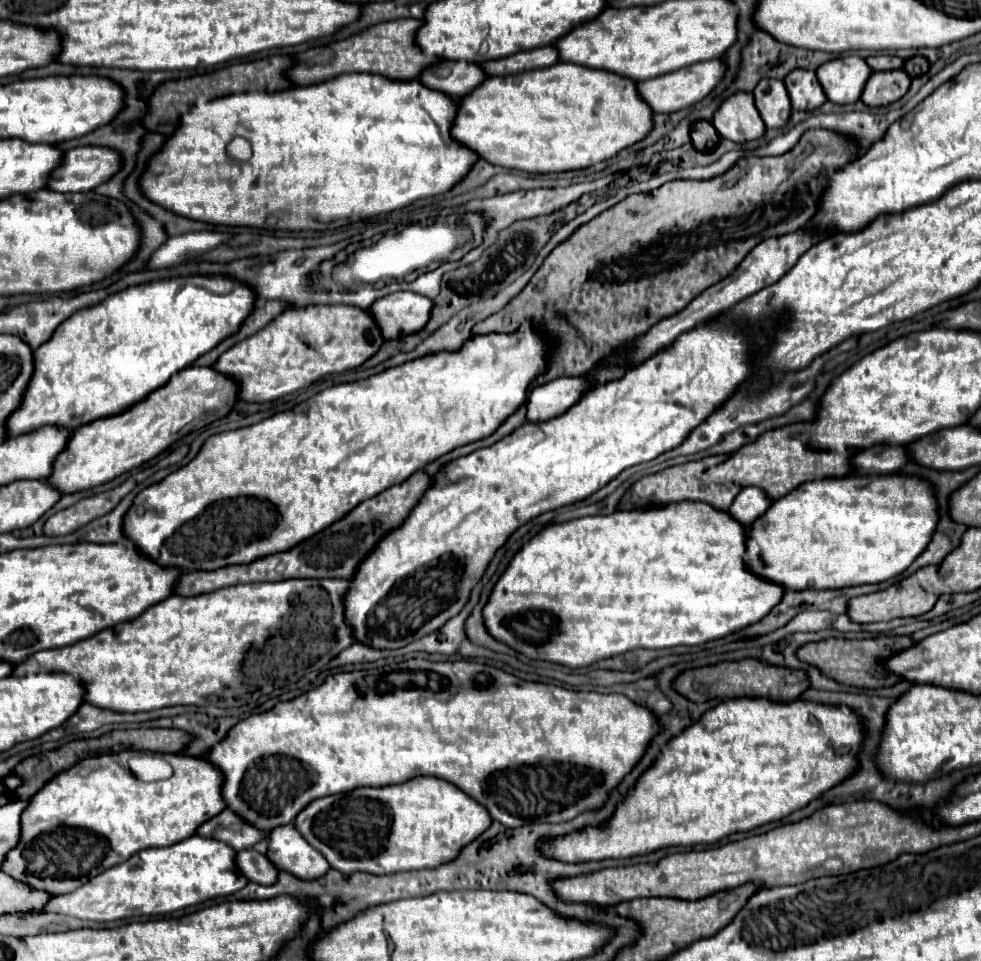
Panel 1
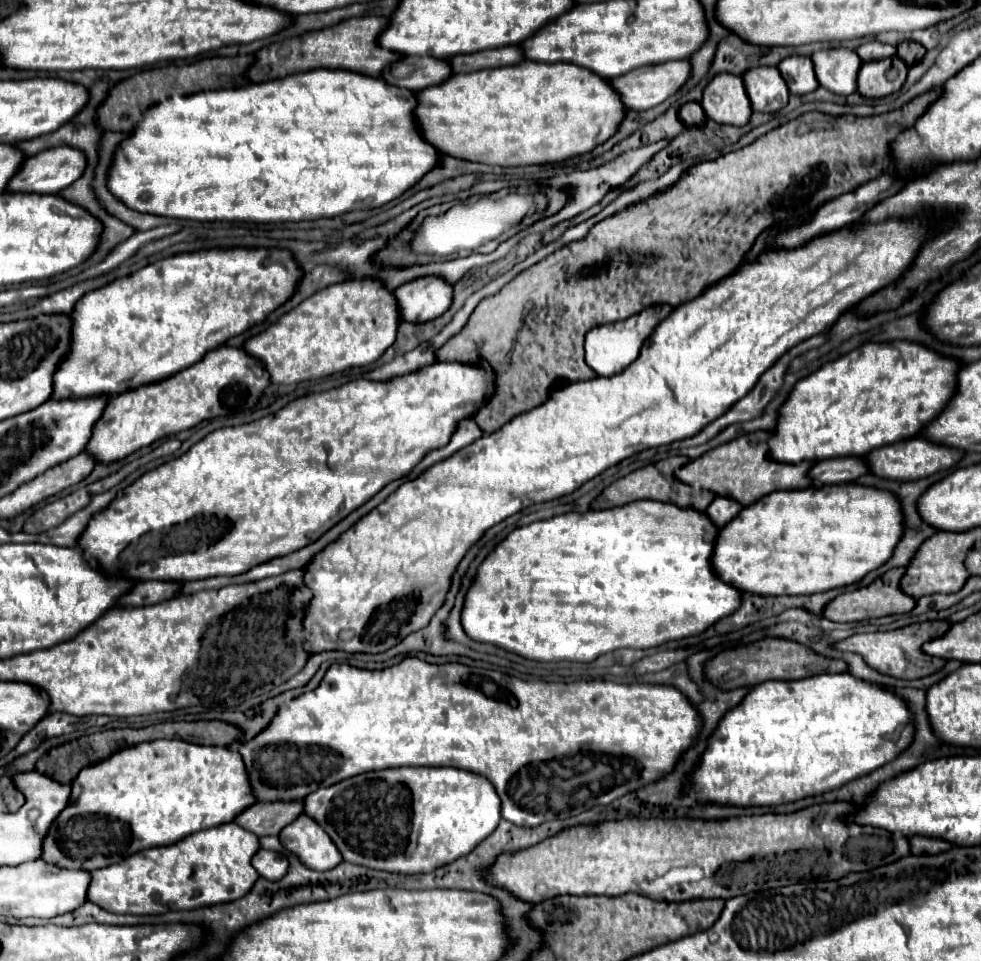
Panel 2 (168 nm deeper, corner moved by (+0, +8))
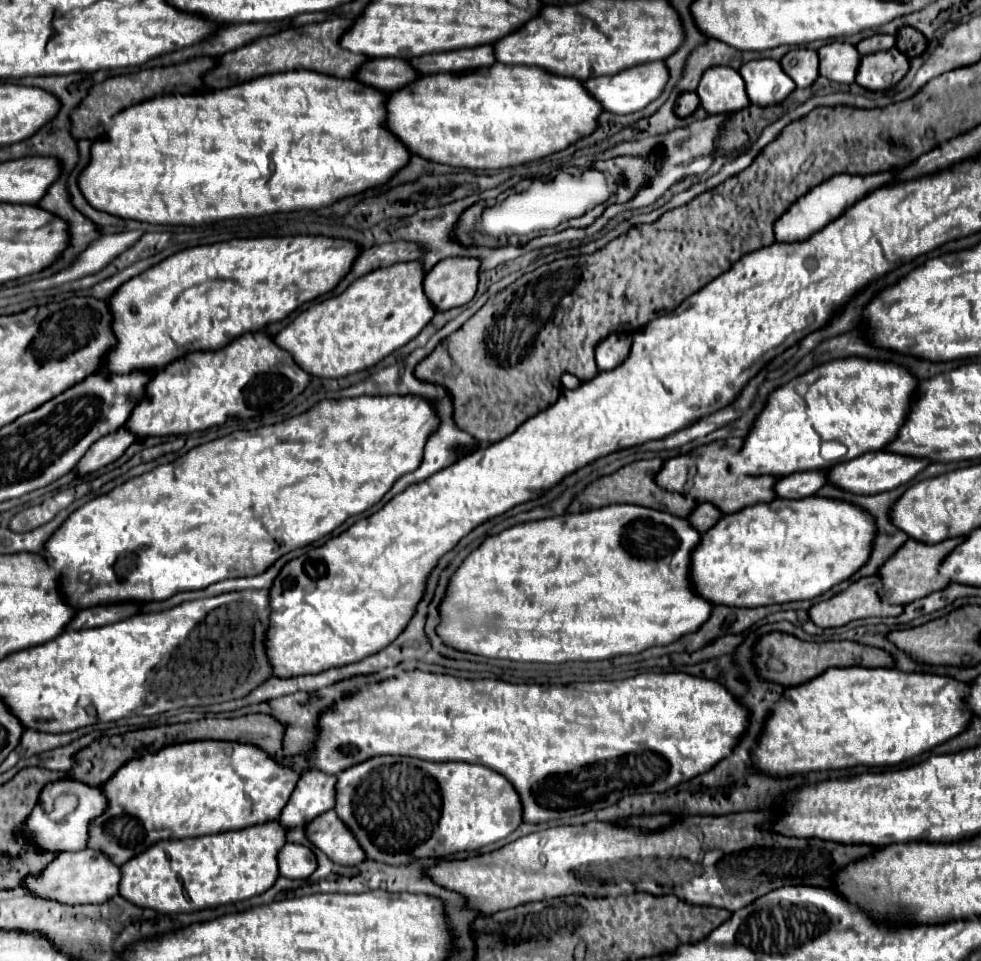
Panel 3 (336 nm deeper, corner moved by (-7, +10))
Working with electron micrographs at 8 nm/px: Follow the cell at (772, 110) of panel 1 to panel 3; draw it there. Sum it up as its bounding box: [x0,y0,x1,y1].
[739,59,795,107]

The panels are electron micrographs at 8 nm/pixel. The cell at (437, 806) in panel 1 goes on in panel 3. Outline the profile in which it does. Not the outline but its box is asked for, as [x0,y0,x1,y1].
[333,757,521,865]

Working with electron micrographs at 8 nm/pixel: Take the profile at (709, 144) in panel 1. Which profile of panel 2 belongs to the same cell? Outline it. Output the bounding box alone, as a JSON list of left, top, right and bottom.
[678,103,706,127]

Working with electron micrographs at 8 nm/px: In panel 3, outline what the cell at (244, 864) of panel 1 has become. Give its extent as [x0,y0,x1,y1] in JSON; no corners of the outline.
[277,843,317,879]

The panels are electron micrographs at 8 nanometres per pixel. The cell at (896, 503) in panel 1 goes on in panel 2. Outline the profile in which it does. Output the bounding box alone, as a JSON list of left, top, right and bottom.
[712,483,902,595]

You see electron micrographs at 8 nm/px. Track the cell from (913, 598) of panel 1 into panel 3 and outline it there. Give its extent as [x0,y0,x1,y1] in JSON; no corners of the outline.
[809,575,903,627]

